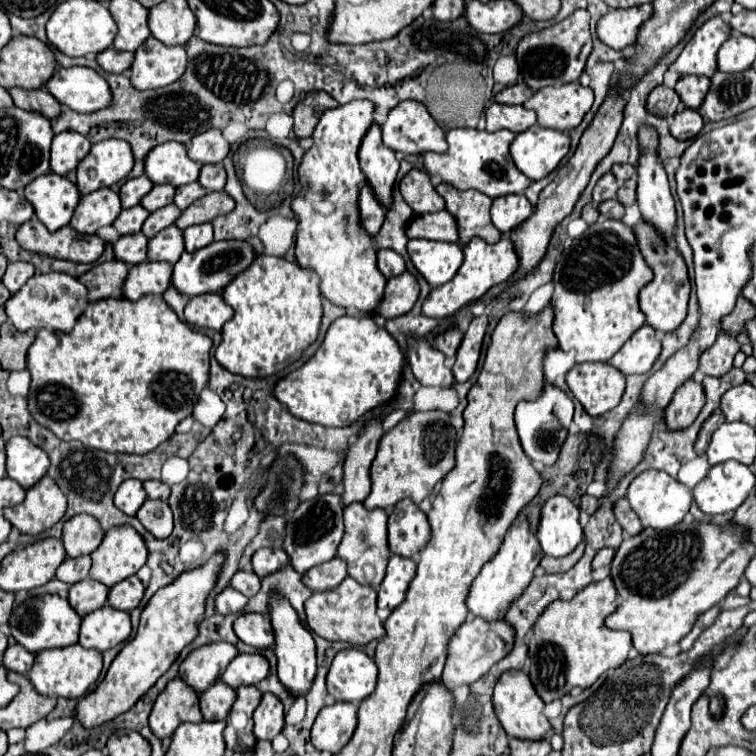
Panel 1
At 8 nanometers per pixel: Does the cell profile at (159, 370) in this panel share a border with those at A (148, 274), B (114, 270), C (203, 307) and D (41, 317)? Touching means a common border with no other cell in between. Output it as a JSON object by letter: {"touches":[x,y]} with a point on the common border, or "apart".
{"A":{"touches":[140,296]},"B":{"touches":[104,297]},"C":{"touches":[191,325]},"D":{"touches":[64,331]}}

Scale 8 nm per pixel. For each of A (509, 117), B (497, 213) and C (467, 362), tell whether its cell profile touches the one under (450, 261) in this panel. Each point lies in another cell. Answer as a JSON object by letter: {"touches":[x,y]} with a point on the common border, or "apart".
{"A":"apart","B":"apart","C":"apart"}

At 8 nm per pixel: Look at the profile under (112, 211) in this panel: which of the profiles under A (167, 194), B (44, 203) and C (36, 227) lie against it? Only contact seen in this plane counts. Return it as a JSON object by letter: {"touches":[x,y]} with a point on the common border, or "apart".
{"A":"apart","B":{"touches":[74,209]},"C":{"touches":[80,232]}}

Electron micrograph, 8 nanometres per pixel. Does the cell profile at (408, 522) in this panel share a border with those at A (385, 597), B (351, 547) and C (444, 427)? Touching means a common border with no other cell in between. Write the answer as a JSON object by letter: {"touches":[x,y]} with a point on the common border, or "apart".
{"A":{"touches":[404,556]},"B":{"touches":[387,534]},"C":{"touches":[403,499]}}

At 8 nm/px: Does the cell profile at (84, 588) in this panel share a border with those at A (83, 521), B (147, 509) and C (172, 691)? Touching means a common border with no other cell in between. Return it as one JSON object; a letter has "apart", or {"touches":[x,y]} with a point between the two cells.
{"A":"apart","B":"apart","C":"apart"}

